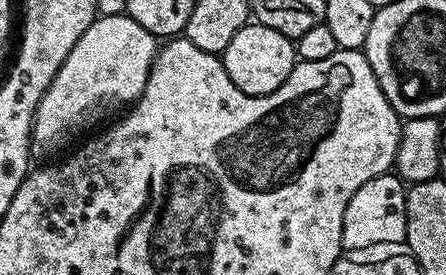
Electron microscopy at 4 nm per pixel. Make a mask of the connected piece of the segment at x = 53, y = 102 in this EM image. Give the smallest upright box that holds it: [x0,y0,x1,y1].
[30,16,157,150]

